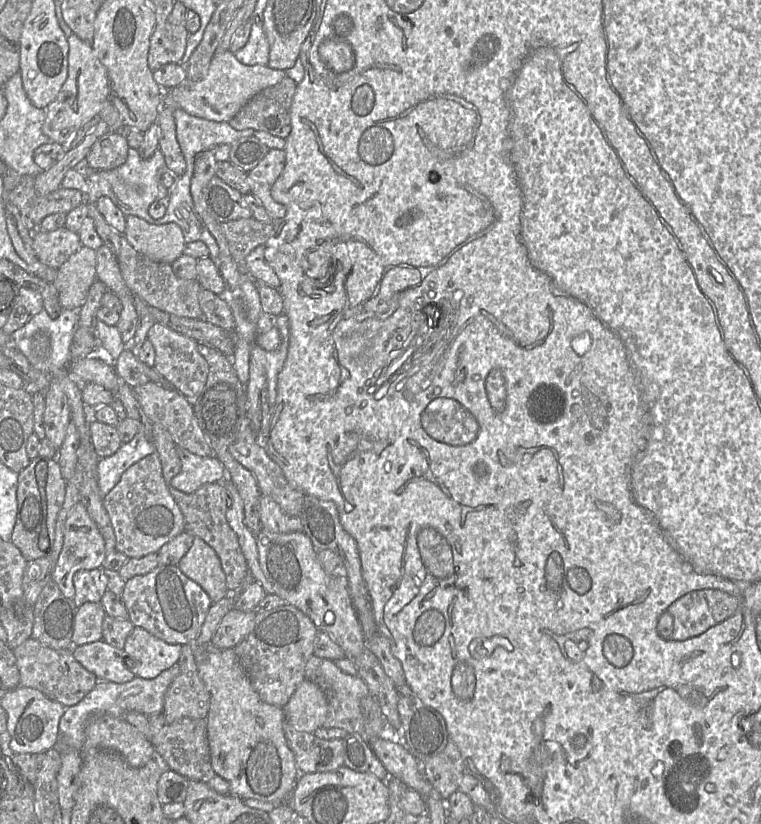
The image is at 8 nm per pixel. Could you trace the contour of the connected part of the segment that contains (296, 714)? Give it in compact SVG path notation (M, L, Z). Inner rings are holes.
M304 679L283 707L285 721L299 731L314 733L328 714L328 700L314 682Z

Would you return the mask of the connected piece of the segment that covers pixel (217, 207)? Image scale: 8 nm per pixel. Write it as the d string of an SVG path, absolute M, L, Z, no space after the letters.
M216 175L204 188L204 198L210 215L219 223L252 217L243 195Z

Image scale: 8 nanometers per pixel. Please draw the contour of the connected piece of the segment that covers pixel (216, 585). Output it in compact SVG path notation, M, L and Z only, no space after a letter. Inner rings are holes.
M194 537L191 547L177 566L185 576L203 588L212 603L220 601L231 593L227 588L218 555L201 538Z

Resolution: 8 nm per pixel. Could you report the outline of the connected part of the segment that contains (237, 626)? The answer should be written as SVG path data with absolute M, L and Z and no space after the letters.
M232 608L221 619L210 644L218 649L228 649L239 644L251 631L257 610L240 611Z

